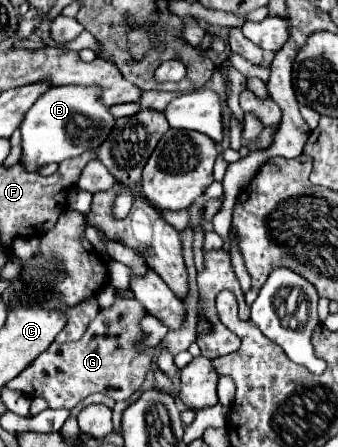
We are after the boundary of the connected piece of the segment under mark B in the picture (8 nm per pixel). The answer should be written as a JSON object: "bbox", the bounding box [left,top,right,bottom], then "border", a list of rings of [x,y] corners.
{"bbox":[20,85,114,171],"border":[[[62,85],[50,87],[26,113],[20,131],[22,131],[22,165],[28,171],[34,171],[46,163],[60,163],[70,157],[78,157],[84,151],[98,149],[106,141],[110,129],[114,127],[114,117],[106,105],[100,101],[102,87],[82,87],[82,85]]]}

